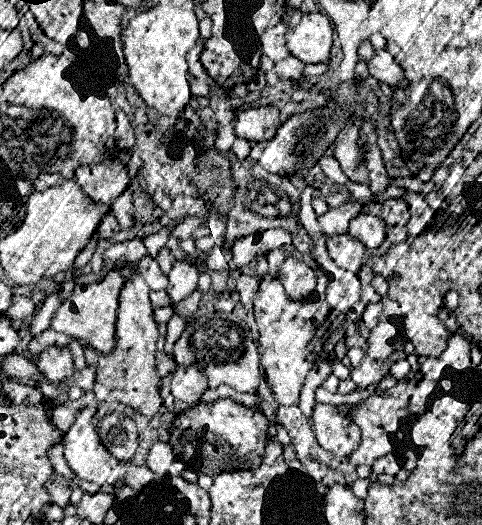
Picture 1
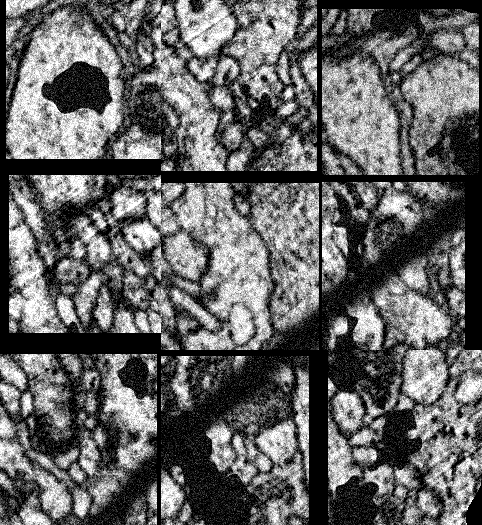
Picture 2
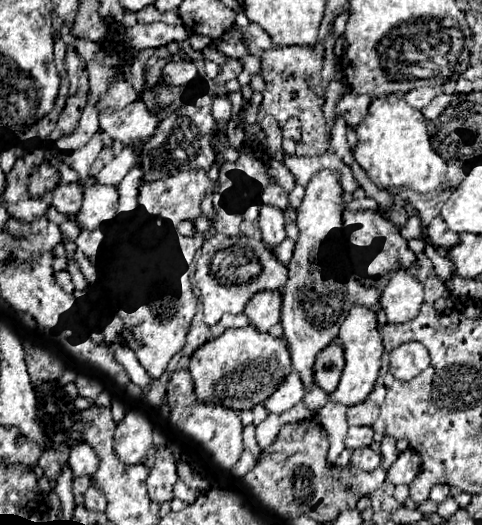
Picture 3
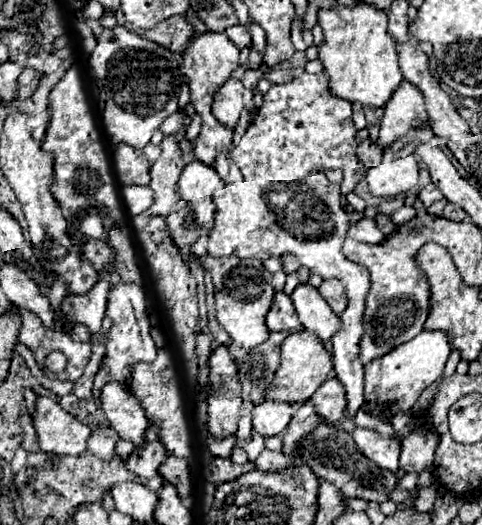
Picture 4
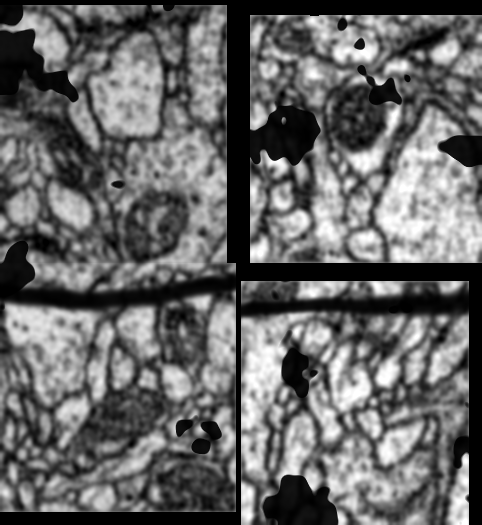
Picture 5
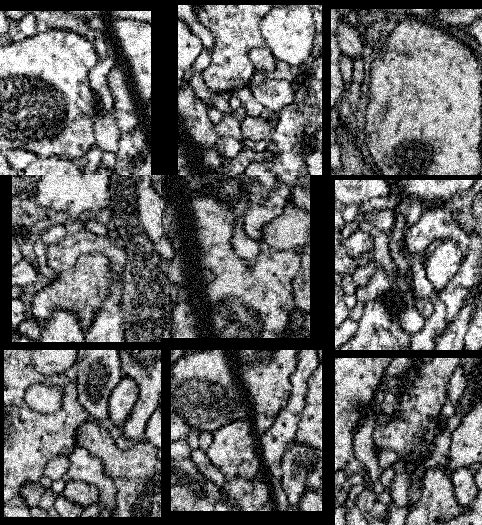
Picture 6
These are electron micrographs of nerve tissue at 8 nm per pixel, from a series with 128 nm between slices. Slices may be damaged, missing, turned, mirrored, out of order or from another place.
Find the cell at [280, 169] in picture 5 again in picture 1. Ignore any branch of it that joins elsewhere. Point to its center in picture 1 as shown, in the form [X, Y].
[253, 124]

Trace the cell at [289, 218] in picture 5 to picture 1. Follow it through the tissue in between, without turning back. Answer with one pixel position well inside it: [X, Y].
[347, 251]

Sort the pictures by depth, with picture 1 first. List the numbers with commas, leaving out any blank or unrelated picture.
1, 3, 6, 2, 4, 5

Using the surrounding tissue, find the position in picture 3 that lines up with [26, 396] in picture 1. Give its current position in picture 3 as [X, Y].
[425, 321]

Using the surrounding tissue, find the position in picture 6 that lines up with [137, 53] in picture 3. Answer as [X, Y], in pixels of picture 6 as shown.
[299, 111]

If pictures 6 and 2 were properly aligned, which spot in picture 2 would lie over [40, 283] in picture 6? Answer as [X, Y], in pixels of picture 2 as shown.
[423, 301]

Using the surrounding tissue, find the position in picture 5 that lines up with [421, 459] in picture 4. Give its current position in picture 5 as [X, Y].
[29, 434]

